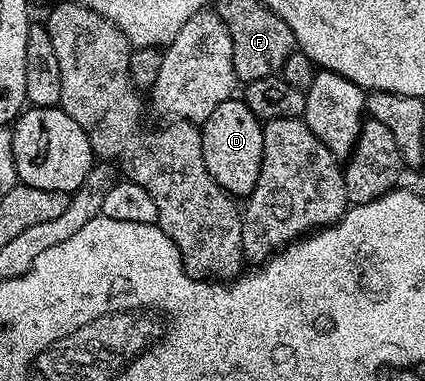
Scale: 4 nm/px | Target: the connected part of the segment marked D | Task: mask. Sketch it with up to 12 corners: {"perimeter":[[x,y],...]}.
{"perimeter":[[245,100],[201,122],[208,175],[246,199],[262,166],[263,122]]}

